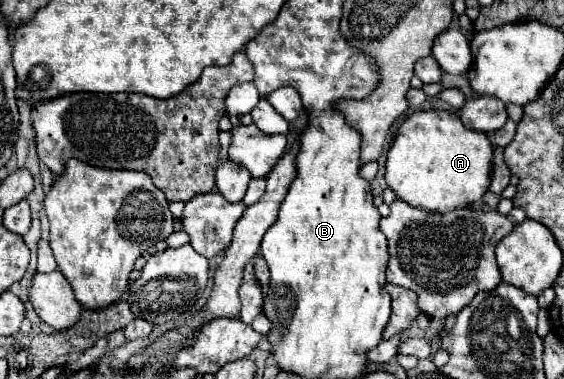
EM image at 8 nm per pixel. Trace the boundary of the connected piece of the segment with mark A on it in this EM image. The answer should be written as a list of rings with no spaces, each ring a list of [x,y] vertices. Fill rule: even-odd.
[[[482,95],[464,103],[460,119],[452,111],[420,111],[400,125],[386,161],[386,183],[398,199],[434,213],[448,213],[482,199],[492,173],[492,143],[484,133],[500,129],[508,113],[498,97]]]

